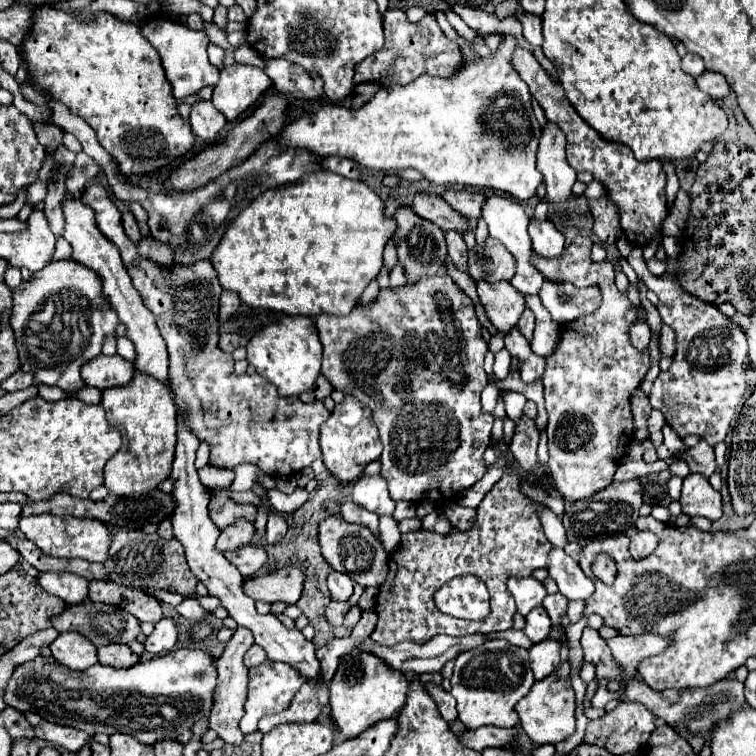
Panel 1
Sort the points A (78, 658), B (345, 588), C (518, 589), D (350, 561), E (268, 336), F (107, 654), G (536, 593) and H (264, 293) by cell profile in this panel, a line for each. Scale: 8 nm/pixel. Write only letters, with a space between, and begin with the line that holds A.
A
B
C G
D
E
F
H

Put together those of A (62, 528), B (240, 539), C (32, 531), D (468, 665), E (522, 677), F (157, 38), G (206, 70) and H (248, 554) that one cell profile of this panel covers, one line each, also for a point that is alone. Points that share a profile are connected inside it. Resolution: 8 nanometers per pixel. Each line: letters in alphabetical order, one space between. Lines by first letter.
A C
B
D E
F G
H

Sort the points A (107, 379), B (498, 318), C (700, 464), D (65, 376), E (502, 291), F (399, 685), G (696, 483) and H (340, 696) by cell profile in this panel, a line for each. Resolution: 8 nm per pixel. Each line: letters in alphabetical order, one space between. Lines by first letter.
A
B E
C
D
F H
G

